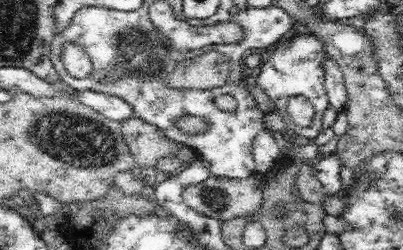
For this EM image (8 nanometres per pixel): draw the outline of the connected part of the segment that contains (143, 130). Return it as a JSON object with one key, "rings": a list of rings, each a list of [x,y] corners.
{"rings":[[[133,116],[121,121],[121,132],[139,169],[151,171],[159,158],[176,155],[184,165],[194,162],[197,152],[187,145],[172,141],[155,125]]]}

